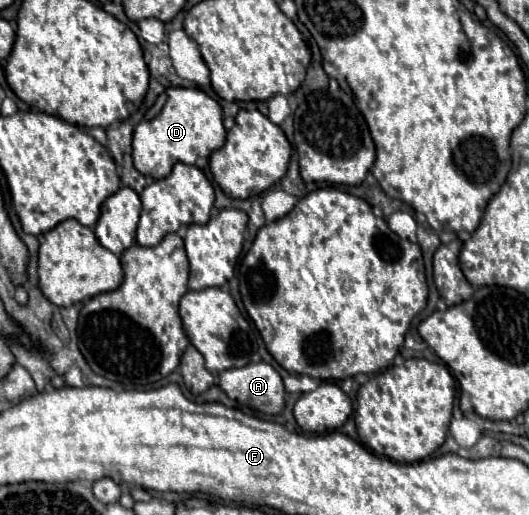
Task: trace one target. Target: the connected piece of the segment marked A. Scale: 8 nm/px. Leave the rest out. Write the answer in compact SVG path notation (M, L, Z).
M264 361L222 371L218 385L230 399L254 411L276 415L284 407L286 389L282 385L282 377Z

